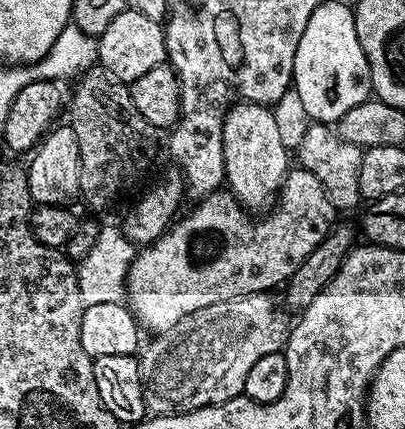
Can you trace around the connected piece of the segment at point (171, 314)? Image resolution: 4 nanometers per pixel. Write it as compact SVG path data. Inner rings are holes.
M300 167L290 168L285 174L275 204L264 215L258 216L261 217L258 221L228 191L208 193L194 205L197 206L185 218L182 216L174 220L158 241L142 248L129 268L127 304L137 318L138 326L146 330L149 328L153 335L166 333L191 311L211 307L211 303L223 303L227 299L252 293L269 293L276 285L284 286L315 247L323 243L329 230L335 225L335 210L329 202L323 183L319 183L319 179L311 175L311 171Z

